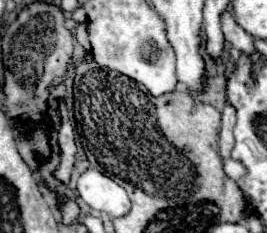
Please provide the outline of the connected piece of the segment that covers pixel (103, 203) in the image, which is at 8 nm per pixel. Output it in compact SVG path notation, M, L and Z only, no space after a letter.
M96 169L80 175L78 193L92 209L108 213L110 217L124 217L130 211L130 199L124 187Z

